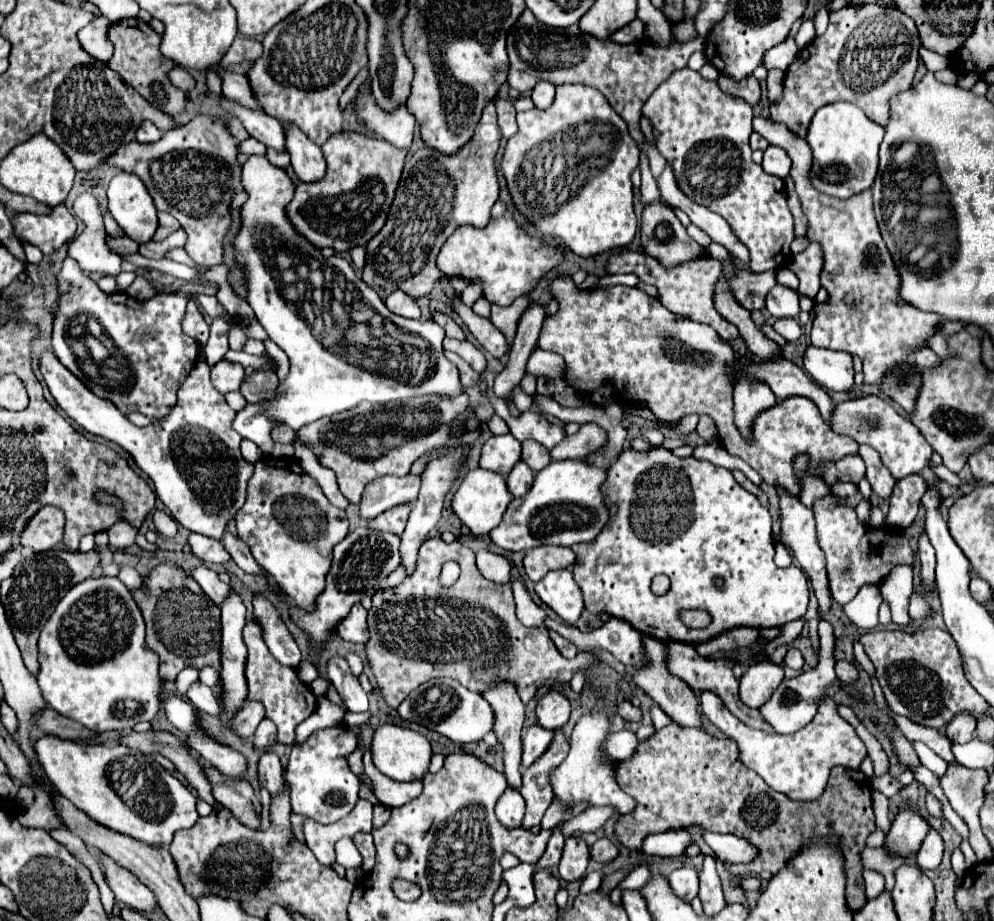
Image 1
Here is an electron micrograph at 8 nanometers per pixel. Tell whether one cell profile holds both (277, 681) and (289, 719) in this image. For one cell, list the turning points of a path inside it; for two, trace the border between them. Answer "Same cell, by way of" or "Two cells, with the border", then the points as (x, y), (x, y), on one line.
Same cell, by way of (280, 716)

